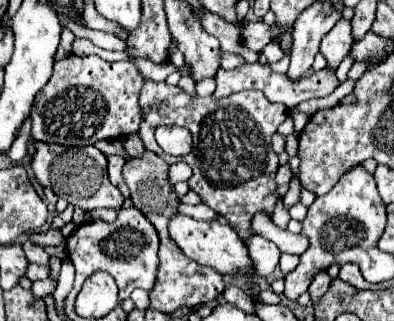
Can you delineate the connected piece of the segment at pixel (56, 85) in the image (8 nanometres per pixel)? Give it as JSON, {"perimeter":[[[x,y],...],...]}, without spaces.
{"perimeter":[[[68,55],[66,59],[56,61],[56,69],[50,81],[44,85],[42,93],[36,99],[38,105],[32,107],[32,113],[30,113],[32,137],[36,141],[46,141],[46,143],[84,147],[84,145],[94,145],[96,141],[102,141],[102,139],[124,139],[130,133],[138,133],[138,127],[142,121],[142,113],[138,105],[142,85],[144,85],[144,79],[138,73],[136,65],[130,61],[108,63],[98,55],[84,55],[84,57]]]}

